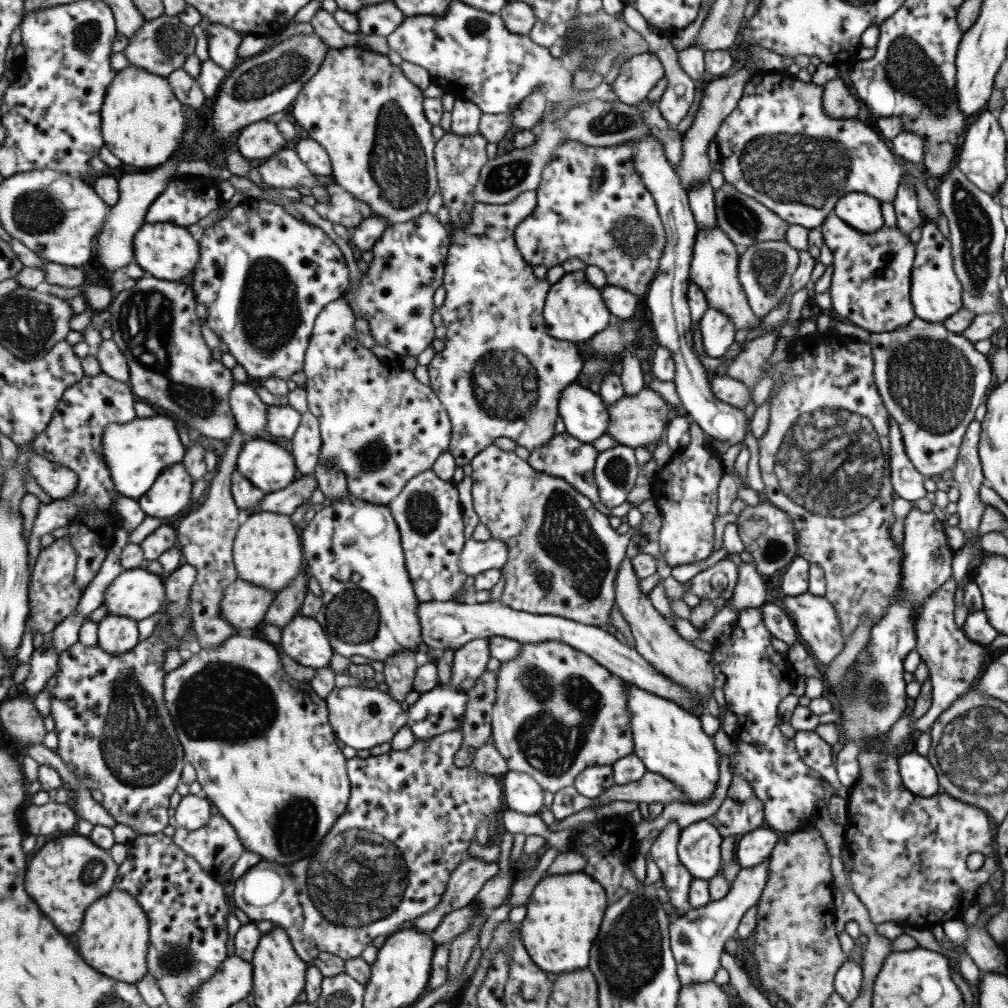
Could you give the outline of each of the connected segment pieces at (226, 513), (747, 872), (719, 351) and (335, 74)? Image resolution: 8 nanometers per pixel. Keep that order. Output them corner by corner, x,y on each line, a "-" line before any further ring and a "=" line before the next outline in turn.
237,429
232,433
229,443
226,441
225,453
219,457
215,468
217,471
207,484
207,498
199,508
179,519
176,529
177,547
180,548
185,562
197,568
197,579
190,594
190,613
202,649
215,649
228,641
232,635
239,634
239,629
234,629
228,619
220,613
220,600
224,591
239,578
236,568
233,568
235,561
232,558
232,546
235,543
233,536
236,536
241,526
243,516
232,497
231,474
236,466
237,453
243,448
243,438
243,434
=
768,858
749,869
741,869
732,880
727,894
720,899
709,901
699,908
693,908
668,923
670,951
676,962
676,973
680,987
689,984
711,982
719,966
719,956
724,952
724,944
738,927
741,916
751,906
756,906
759,895
765,886
768,871
=
708,308
701,315
698,325
701,344
706,356
721,357
733,342
733,335
735,334
728,316
719,313
717,309
=
342,47
341,49
329,49
325,53
325,59
319,66
317,73
311,76
301,88
301,93
293,100
290,106
290,119
294,120
297,127
304,129
307,132
307,137
313,139
317,144
320,144
329,156
331,162
331,177
343,190
351,194
353,198
365,202
369,206
372,214
383,217
387,224
397,224
399,222
407,222
412,218
421,216
426,211
428,200
438,191
436,181
436,169
434,168
434,159
432,152
435,141
431,135
431,125
427,122
422,110
423,96
421,90
417,86
413,86
412,82
405,78
398,66
393,66
389,62
387,56
383,54
375,54
366,49
355,47

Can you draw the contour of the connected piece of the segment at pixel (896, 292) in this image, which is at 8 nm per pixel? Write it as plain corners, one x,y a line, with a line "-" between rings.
832,212
825,217
819,229
825,246
832,254
832,262
829,265
832,270
828,293
833,312
869,332
891,331
905,326
914,317
909,296
914,245
909,241
907,234
903,234
896,226
884,225
871,234
857,232

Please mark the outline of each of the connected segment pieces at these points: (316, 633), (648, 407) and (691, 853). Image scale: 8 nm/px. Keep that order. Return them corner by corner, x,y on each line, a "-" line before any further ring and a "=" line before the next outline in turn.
295,616
285,624
280,633
281,641
277,648
291,660
313,669
329,666
329,659
334,651
313,617
=
645,386
633,396
624,394
619,400
606,405
608,414
606,434
615,439
619,445
632,449
638,446
646,447
651,442
657,444
663,440
664,430
672,413
667,409
667,403
661,397
662,395
=
698,820
680,830
676,851
679,862
692,878
707,882
720,868
719,831
711,820

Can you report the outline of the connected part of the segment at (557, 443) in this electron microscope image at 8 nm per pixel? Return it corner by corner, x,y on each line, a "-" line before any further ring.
563,431
560,434
553,435
548,444
544,444
537,450
531,450
529,457
527,457
527,464
532,470
564,480
594,504
599,503
598,488
592,473
597,453
592,445
581,442

